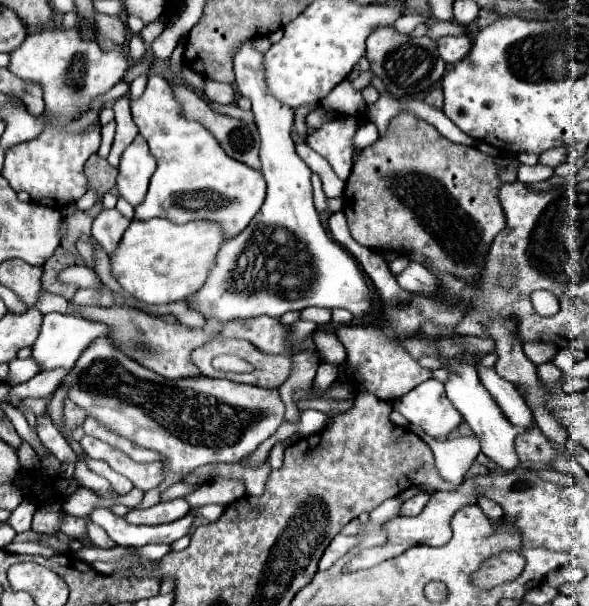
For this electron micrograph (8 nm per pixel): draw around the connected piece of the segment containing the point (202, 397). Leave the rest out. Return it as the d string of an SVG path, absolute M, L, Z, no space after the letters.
M96 338L80 354L76 366L64 376L62 386L68 388L68 398L102 426L136 446L156 450L167 460L168 477L158 488L144 494L138 508L159 503L162 492L204 464L242 460L284 422L284 404L278 390L204 376L166 380L122 356L108 338Z

